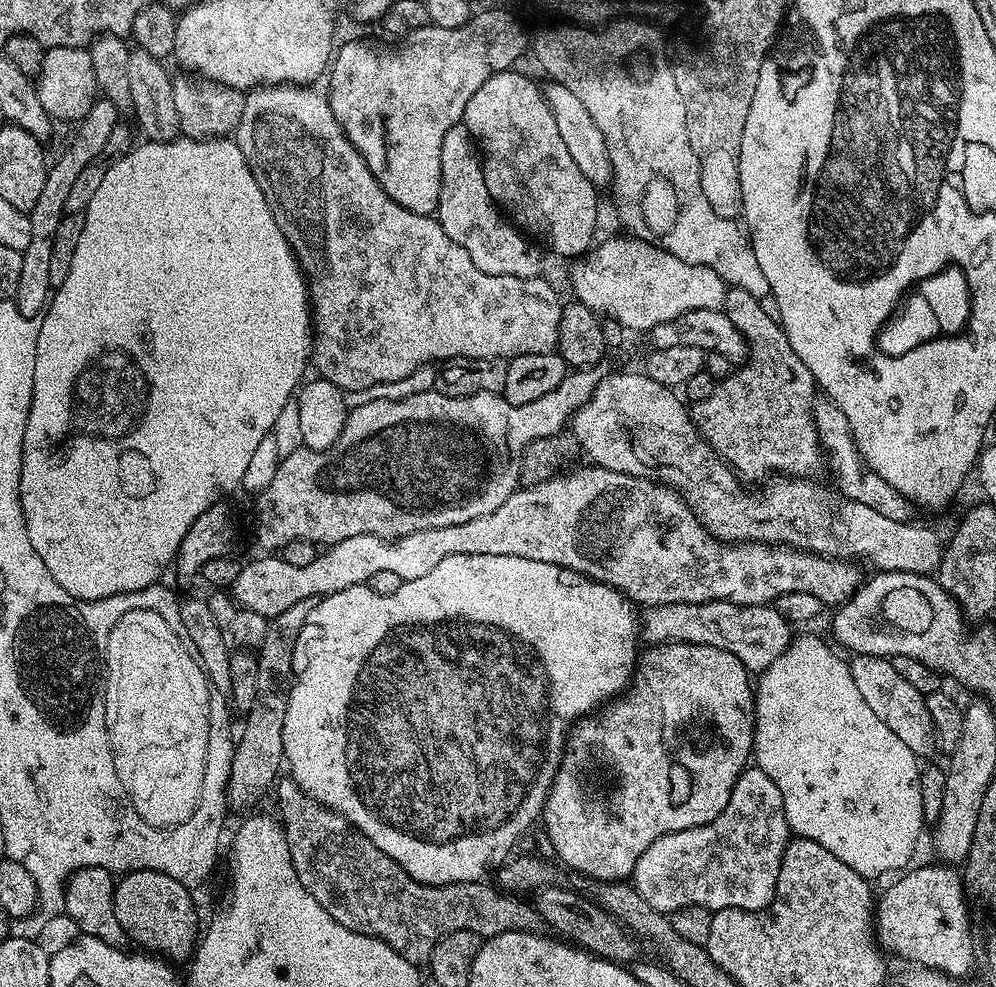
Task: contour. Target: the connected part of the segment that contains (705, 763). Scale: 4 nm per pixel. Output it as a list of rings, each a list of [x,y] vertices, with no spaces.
[[[657,643],[648,646],[638,656],[638,663],[634,669],[634,675],[630,680],[630,687],[619,698],[605,703],[599,709],[598,715],[589,715],[581,719],[575,725],[572,737],[568,740],[568,754],[564,758],[562,772],[555,775],[552,787],[548,790],[548,798],[544,802],[542,813],[542,825],[548,831],[548,840],[552,843],[554,851],[560,855],[564,864],[569,864],[576,872],[584,876],[592,876],[593,881],[598,880],[623,880],[627,881],[632,875],[634,866],[642,854],[658,838],[662,838],[671,832],[680,832],[683,828],[697,828],[708,823],[712,817],[722,814],[726,802],[732,793],[734,782],[741,772],[749,767],[750,757],[753,755],[752,735],[756,725],[756,705],[754,703],[754,684],[750,679],[750,673],[738,662],[734,654],[726,650],[716,649],[710,645],[698,645],[687,643]]]

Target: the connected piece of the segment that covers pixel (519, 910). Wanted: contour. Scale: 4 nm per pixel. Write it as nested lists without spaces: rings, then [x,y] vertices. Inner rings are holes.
[[[291,778],[282,780],[274,788],[276,800],[280,803],[278,820],[284,830],[298,882],[302,882],[302,886],[314,896],[314,902],[318,902],[318,906],[322,906],[322,910],[326,910],[330,918],[342,922],[342,926],[386,942],[398,954],[402,954],[402,958],[417,966],[427,965],[438,941],[446,938],[446,934],[454,934],[458,930],[476,932],[481,938],[491,938],[507,932],[545,931],[544,919],[536,913],[529,901],[528,904],[524,901],[527,899],[517,898],[491,883],[488,885],[484,884],[488,882],[471,880],[457,884],[420,884],[412,880],[410,874],[406,874],[406,870],[402,870],[402,866],[394,862],[394,858],[382,854],[378,846],[374,846],[370,838],[363,836],[341,812],[335,812],[333,808],[319,804],[317,800],[307,796]]]

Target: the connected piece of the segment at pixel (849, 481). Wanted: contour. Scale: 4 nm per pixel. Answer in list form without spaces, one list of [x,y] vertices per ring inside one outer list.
[[[822,399],[813,405],[813,416],[815,426],[819,432],[820,444],[826,455],[826,460],[830,462],[833,472],[837,475],[839,495],[846,497],[850,501],[861,502],[864,506],[869,506],[872,510],[877,510],[883,517],[894,518],[897,522],[909,522],[913,519],[914,505],[907,500],[890,482],[883,481],[878,474],[874,474],[863,463],[860,454],[853,440],[846,414],[841,408],[829,399]]]

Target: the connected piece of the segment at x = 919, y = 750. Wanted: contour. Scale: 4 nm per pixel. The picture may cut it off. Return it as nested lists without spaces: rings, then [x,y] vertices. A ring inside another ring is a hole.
[[[853,655],[850,660],[854,686],[858,686],[858,694],[862,694],[866,706],[910,746],[912,753],[917,758],[924,758],[938,748],[936,729],[933,728],[930,714],[927,712],[925,693],[914,690],[898,670],[894,670],[891,659],[883,656],[857,656]]]

